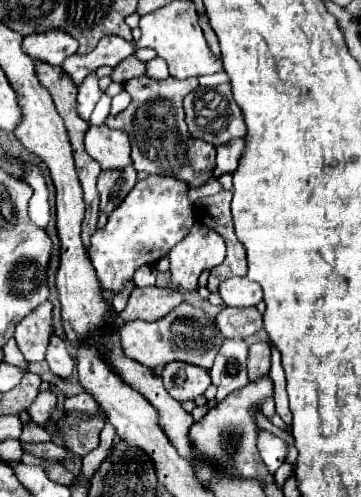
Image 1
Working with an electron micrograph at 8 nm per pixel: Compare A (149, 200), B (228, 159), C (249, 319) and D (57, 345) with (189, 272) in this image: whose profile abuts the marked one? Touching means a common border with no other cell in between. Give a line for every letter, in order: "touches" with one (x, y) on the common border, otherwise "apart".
A: touches (181, 239)
B: apart
C: apart
D: apart

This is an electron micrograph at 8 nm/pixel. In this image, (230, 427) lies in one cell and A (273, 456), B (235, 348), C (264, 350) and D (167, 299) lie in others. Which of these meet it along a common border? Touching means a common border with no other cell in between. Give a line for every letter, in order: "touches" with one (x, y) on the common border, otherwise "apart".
A: touches (261, 457)
B: touches (233, 391)
C: touches (258, 378)
D: apart

